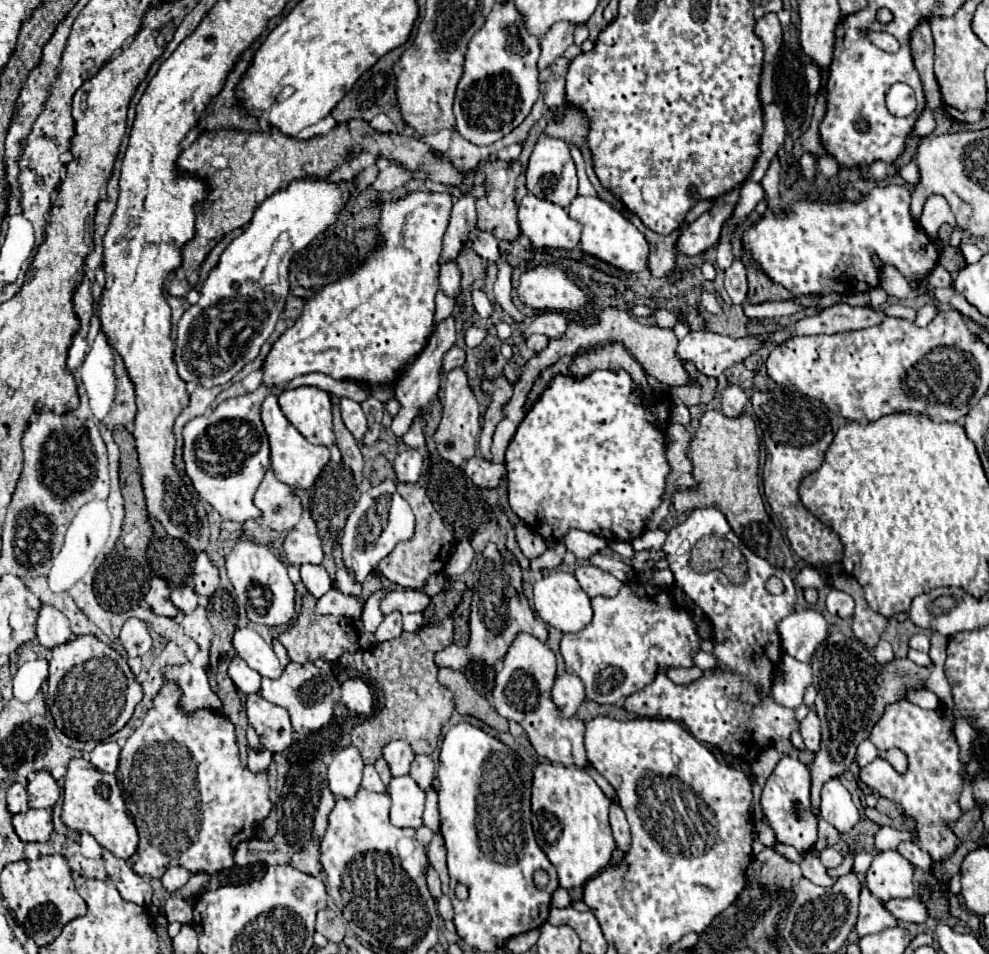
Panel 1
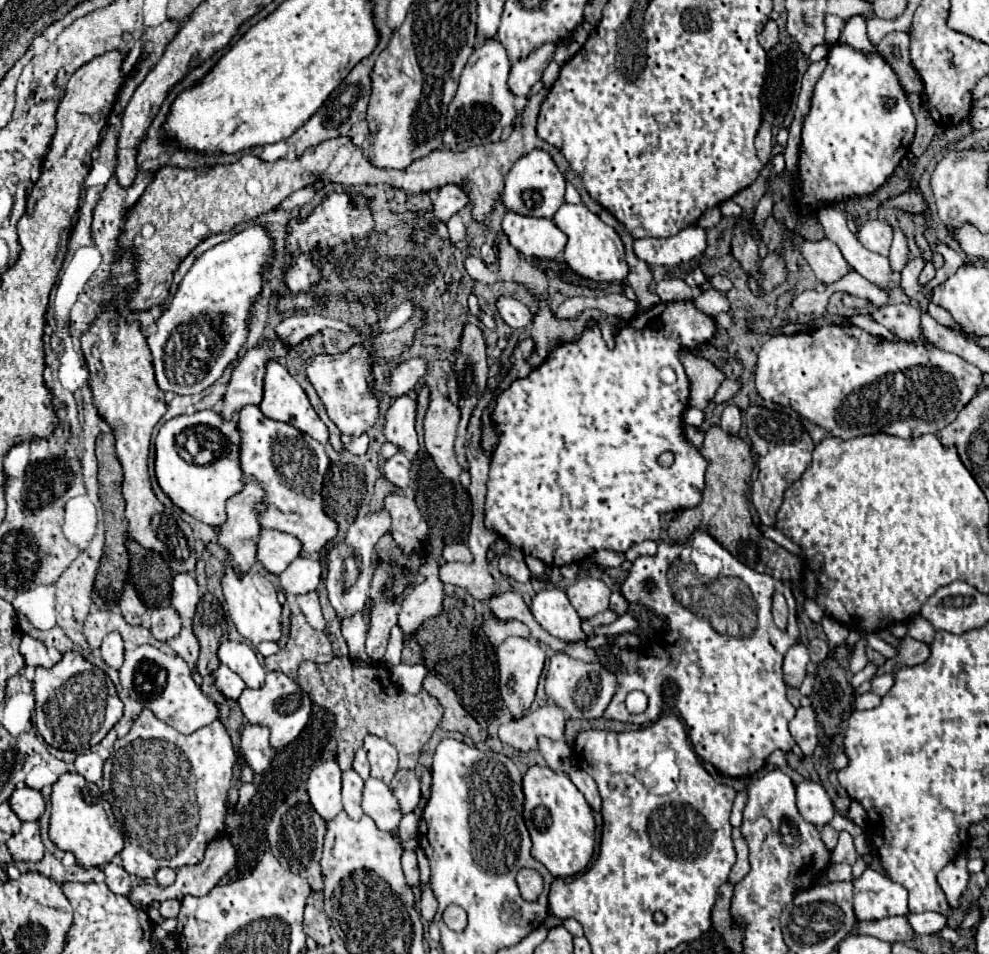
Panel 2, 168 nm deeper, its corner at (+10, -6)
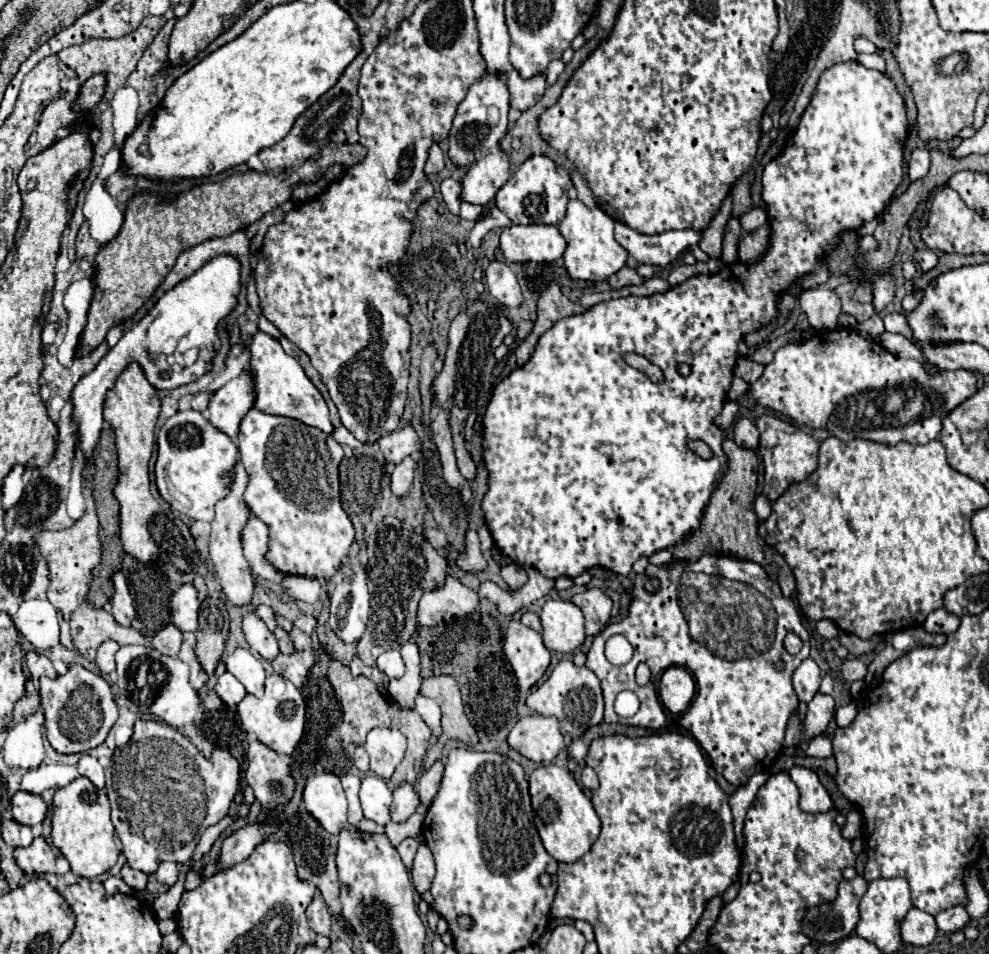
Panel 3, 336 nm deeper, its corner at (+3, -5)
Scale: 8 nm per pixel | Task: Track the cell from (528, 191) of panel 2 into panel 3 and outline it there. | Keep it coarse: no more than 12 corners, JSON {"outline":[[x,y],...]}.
{"outline":[[528,157],[494,203],[514,225],[558,225],[570,175]]}

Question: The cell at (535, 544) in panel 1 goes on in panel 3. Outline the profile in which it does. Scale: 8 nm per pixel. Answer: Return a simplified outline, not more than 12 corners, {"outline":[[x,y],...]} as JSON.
{"outline":[[520,565],[502,567],[502,579],[512,591],[518,591],[528,581]]}

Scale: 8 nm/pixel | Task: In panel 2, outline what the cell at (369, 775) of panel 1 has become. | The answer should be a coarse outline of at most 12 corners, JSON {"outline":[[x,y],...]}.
{"outline":[[343,772],[343,808],[353,820],[363,816],[361,776]]}

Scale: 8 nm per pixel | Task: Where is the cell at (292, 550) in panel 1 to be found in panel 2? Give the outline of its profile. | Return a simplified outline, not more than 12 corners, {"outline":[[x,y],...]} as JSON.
{"outline":[[261,530],[259,562],[281,574],[301,554],[301,542]]}

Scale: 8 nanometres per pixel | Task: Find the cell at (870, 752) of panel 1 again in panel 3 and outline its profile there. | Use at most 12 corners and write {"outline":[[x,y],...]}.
{"outline":[[826,733],[814,737],[808,757],[830,757],[832,743]]}

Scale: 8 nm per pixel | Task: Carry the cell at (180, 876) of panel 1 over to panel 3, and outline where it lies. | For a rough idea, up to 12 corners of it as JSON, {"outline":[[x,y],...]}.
{"outline":[[160,863],[154,873],[158,883],[178,881],[178,863]]}

